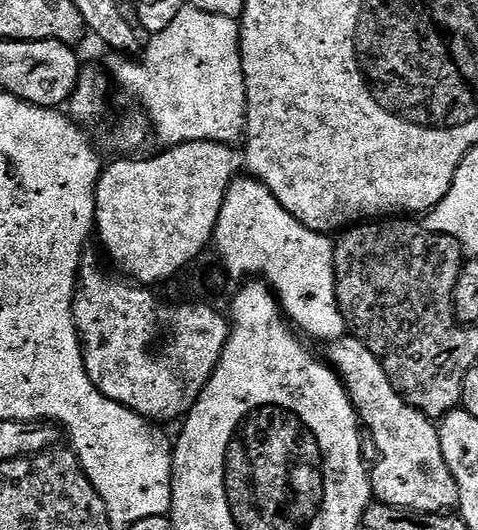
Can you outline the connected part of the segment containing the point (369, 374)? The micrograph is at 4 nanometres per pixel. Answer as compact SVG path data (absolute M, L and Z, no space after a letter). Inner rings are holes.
M345 335L335 340L331 347L333 366L346 383L365 426L388 431L390 459L382 460L378 469L371 470L373 496L390 506L414 513L444 513L455 508L461 500L461 491L453 464L446 459L439 426L424 411L400 396L379 357L364 342Z

